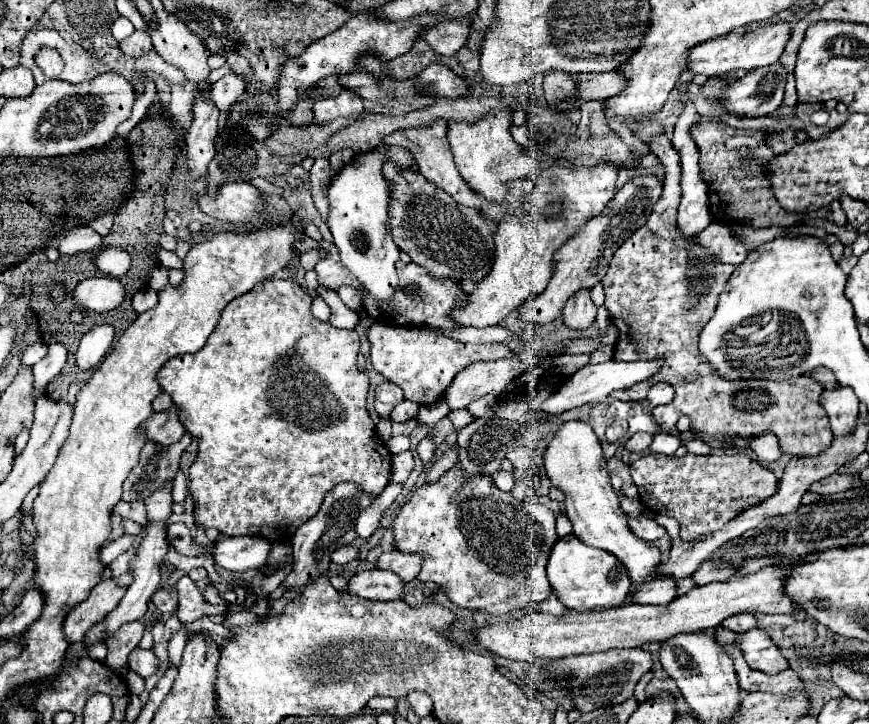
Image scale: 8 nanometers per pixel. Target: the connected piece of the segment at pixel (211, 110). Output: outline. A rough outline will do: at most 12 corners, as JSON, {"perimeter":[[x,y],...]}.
{"perimeter":[[209,86],[195,96],[195,120],[185,136],[193,178],[215,156],[219,112]]}

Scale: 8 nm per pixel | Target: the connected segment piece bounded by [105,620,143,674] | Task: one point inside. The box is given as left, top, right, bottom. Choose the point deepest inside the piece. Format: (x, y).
(118, 648)

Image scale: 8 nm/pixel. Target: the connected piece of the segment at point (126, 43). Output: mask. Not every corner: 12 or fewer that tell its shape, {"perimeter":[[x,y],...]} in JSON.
{"perimeter":[[141,30],[121,40],[125,56],[139,58],[153,48],[151,38]]}

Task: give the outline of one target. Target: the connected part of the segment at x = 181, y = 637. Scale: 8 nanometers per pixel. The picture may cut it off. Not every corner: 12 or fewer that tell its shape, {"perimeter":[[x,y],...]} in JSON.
{"perimeter":[[183,629],[171,637],[168,645],[170,664],[179,667],[186,634]]}

